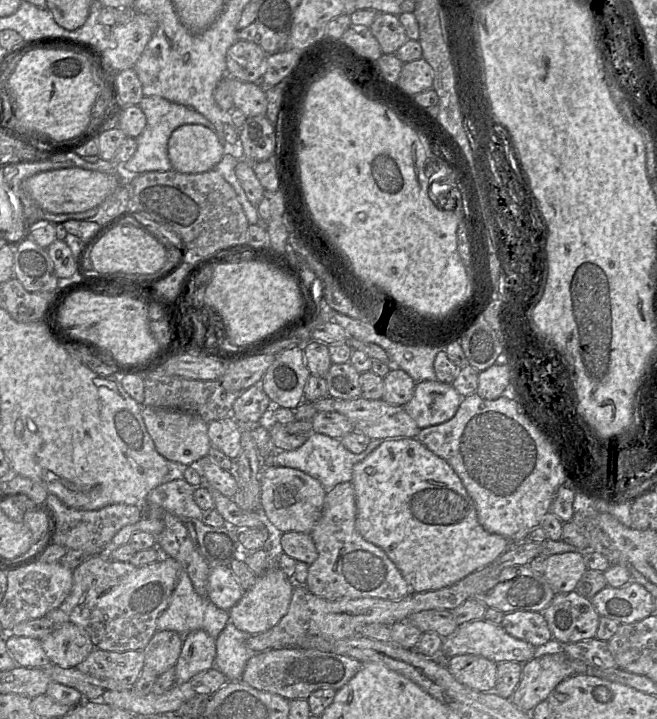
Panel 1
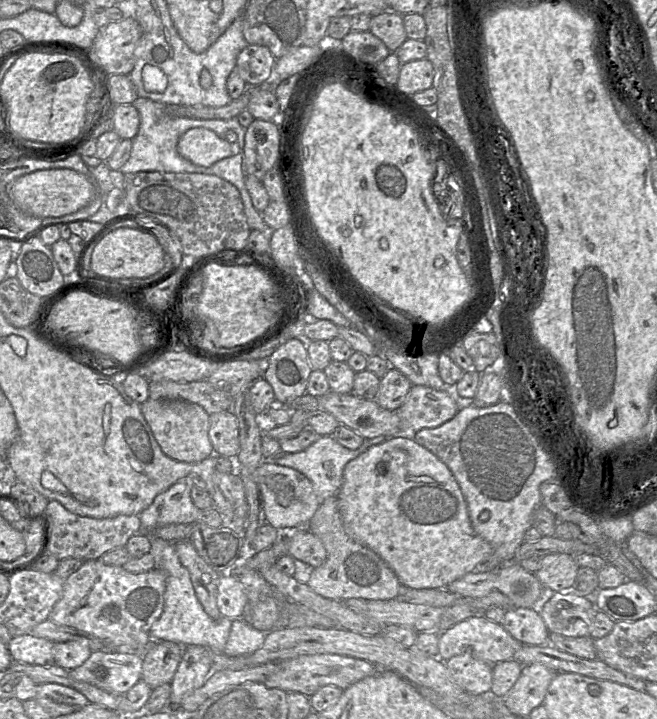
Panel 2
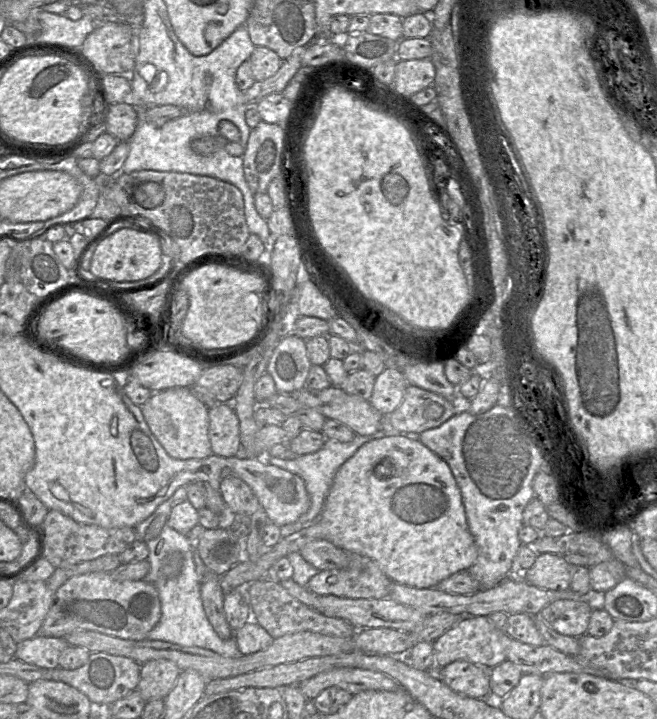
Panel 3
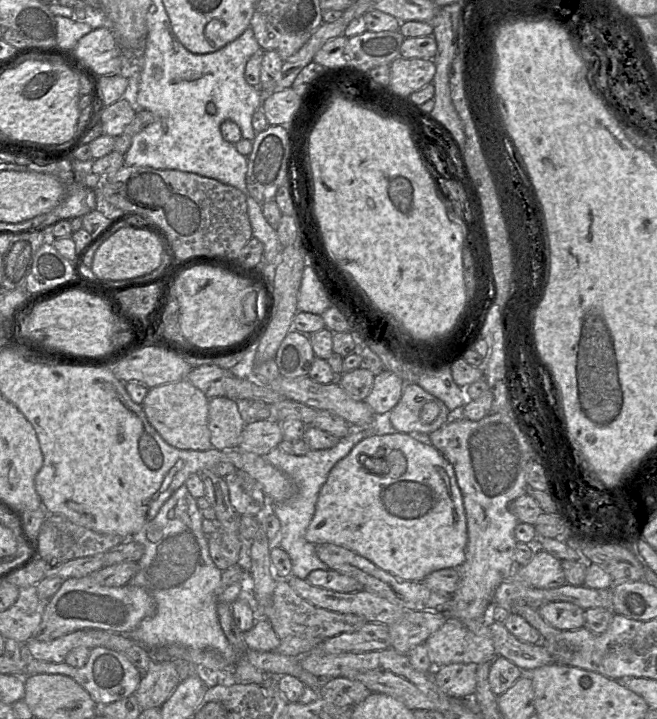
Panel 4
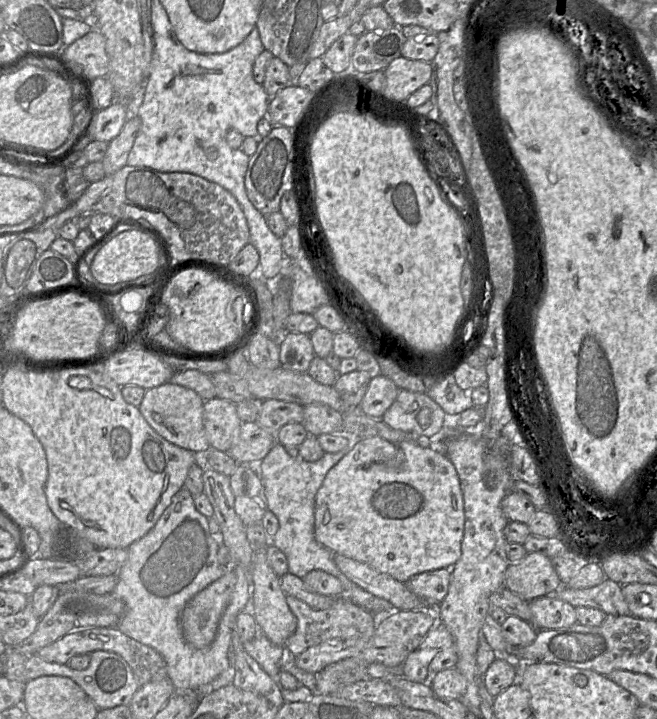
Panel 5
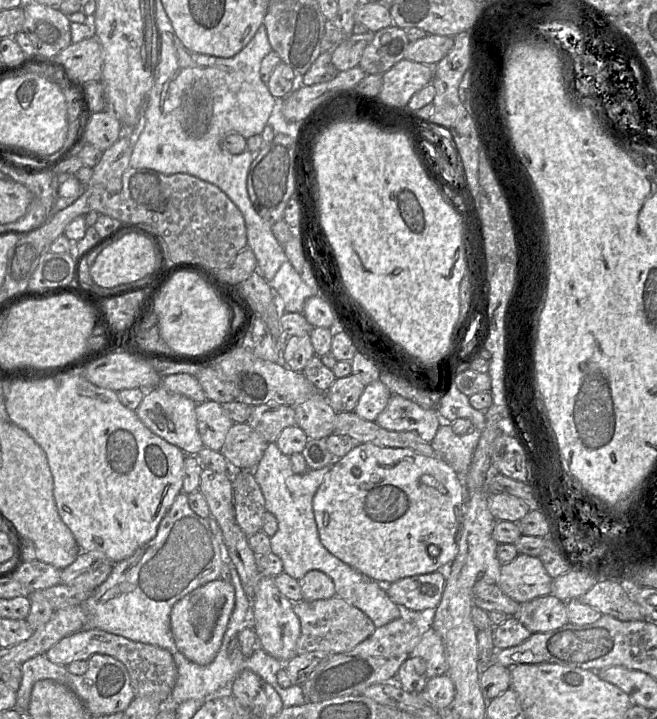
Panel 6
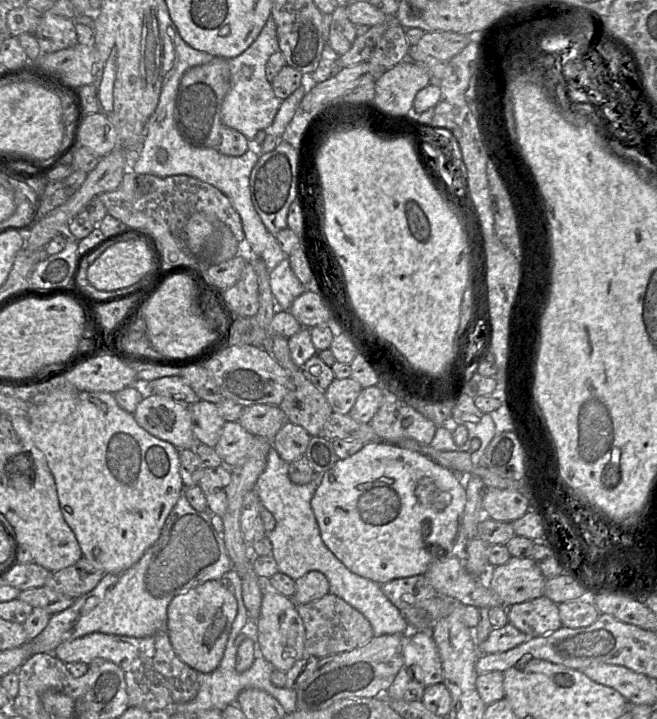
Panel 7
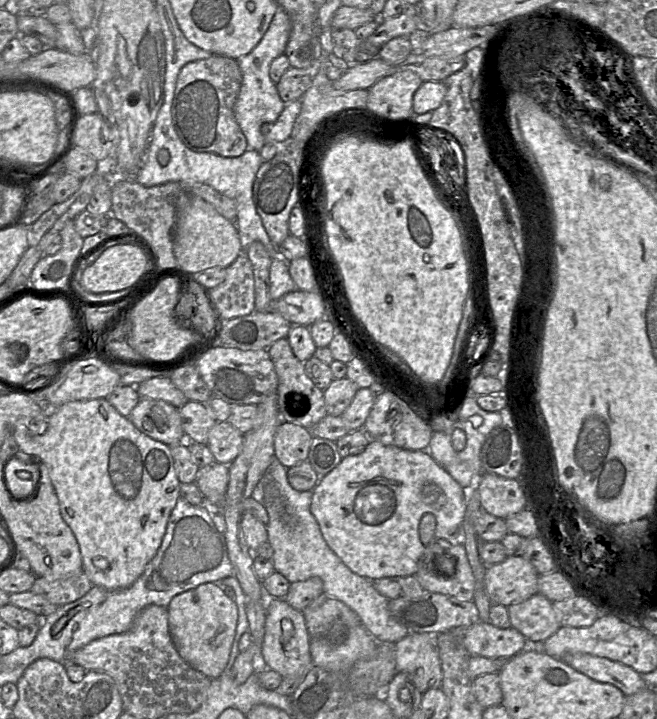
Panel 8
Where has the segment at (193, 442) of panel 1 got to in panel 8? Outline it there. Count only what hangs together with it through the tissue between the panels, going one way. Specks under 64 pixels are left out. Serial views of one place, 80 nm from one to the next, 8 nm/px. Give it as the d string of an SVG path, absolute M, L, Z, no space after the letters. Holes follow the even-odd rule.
M141 398L128 419L140 432L164 444L186 441L178 408L163 400Z

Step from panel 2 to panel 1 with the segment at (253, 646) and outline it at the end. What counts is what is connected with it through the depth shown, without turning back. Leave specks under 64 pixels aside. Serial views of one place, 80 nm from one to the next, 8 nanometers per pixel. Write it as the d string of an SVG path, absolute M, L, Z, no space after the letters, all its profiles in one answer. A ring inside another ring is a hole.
M228 622L216 638L214 667L220 670L229 682L240 681L247 661L254 654L247 647L249 636Z

